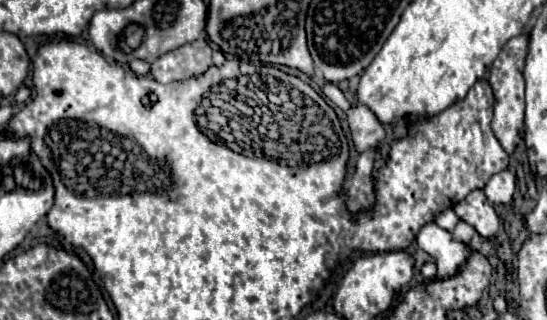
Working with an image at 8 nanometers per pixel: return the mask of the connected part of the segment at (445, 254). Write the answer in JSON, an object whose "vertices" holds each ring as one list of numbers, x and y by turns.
{"vertices":[[434,222,422,226,418,246,434,258,438,266,438,278,448,278,450,274,458,272,462,262,466,262,466,254,470,252,468,244,456,242,450,232,442,230]]}

